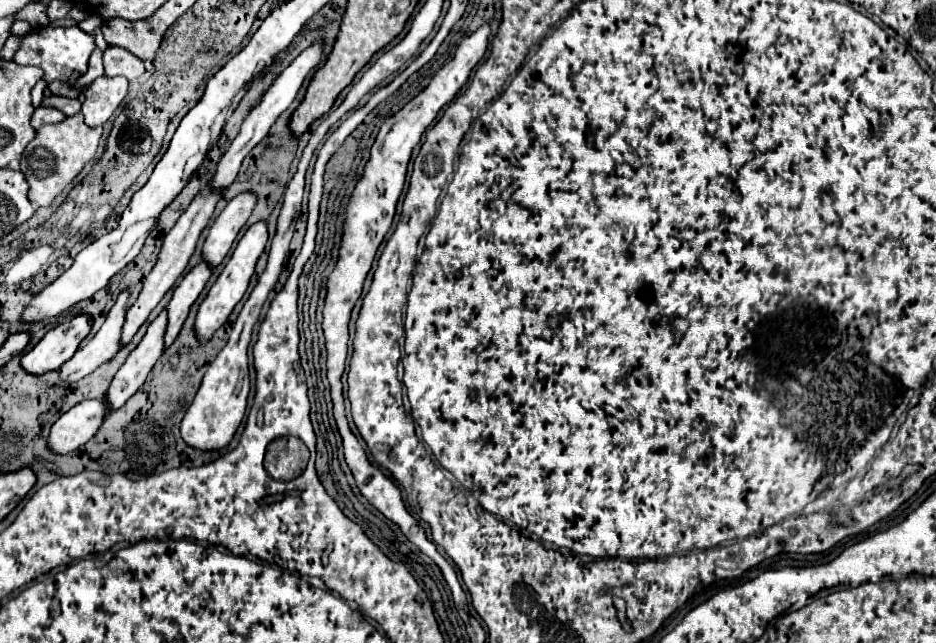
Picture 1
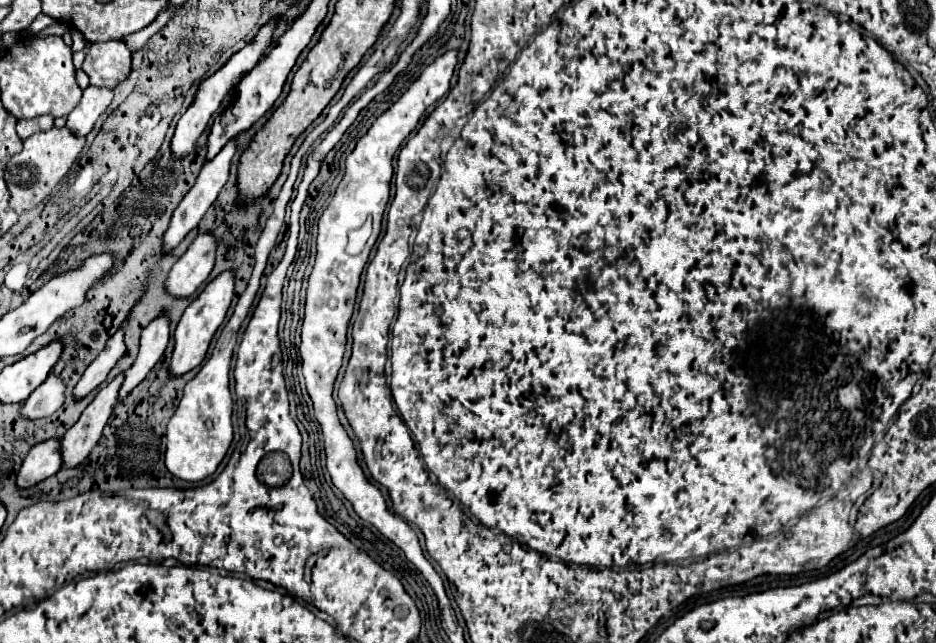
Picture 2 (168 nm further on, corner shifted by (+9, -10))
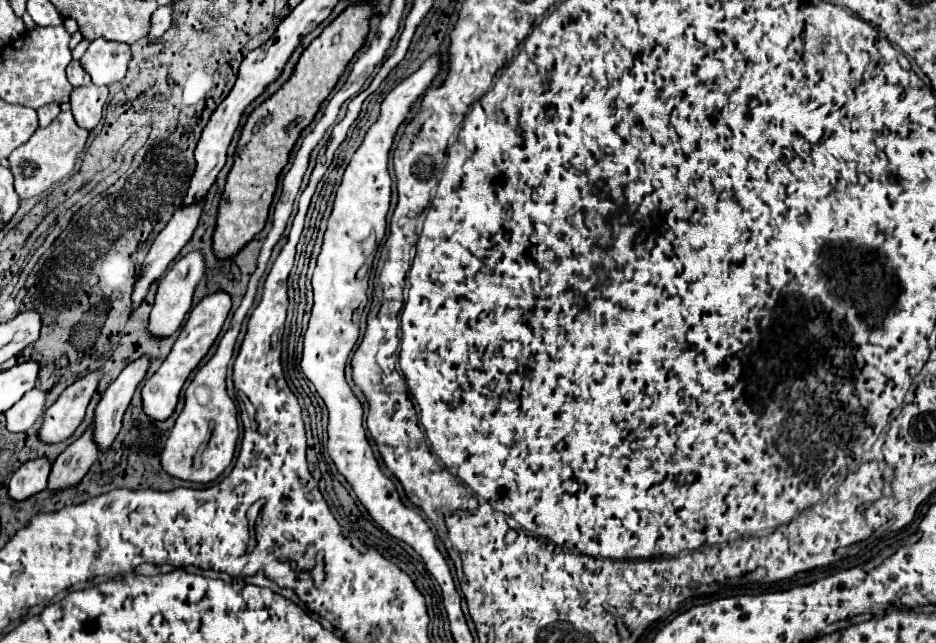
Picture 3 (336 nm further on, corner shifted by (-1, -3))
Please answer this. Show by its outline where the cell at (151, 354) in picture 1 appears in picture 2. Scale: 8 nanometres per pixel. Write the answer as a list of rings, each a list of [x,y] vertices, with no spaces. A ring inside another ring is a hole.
[[[118,375],[112,383],[98,391],[96,399],[84,409],[82,417],[62,439],[62,469],[78,467],[96,447],[102,437],[102,429],[112,415],[112,409],[118,399],[118,389],[122,383],[122,375]]]

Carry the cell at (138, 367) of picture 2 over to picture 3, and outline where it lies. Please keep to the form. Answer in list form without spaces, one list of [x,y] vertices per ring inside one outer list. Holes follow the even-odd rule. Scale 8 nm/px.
[[[144,354],[142,358],[130,362],[102,394],[102,400],[98,402],[94,414],[94,426],[96,426],[94,436],[100,450],[106,450],[120,432],[122,416],[134,396],[134,390],[146,378],[148,368],[150,368],[150,356]]]

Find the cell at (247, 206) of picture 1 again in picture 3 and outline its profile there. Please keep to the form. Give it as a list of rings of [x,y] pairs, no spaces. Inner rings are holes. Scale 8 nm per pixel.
[[[194,250],[190,254],[186,254],[184,258],[180,258],[160,280],[158,284],[158,292],[156,292],[156,300],[154,300],[154,306],[152,306],[152,314],[150,314],[150,332],[154,336],[172,336],[178,326],[182,324],[186,312],[190,310],[192,306],[192,294],[198,286],[198,282],[202,280],[206,272],[206,260],[204,260],[204,254],[200,250]]]

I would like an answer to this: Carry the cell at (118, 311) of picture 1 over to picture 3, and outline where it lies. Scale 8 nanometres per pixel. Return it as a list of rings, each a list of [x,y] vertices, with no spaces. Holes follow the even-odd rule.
[[[34,388],[6,412],[6,428],[12,432],[24,432],[32,428],[32,424],[40,416],[44,416],[44,412],[46,412],[46,392]]]

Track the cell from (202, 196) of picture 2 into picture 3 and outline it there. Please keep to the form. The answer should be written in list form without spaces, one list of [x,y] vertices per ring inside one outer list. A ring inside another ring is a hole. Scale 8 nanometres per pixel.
[[[206,200],[188,204],[188,206],[178,206],[178,210],[174,212],[174,216],[166,224],[166,228],[156,236],[156,240],[154,240],[154,244],[152,244],[152,248],[150,248],[146,260],[144,260],[142,272],[136,280],[134,298],[132,298],[134,308],[140,306],[140,302],[144,300],[144,296],[148,292],[148,286],[166,272],[168,264],[188,244],[188,240],[192,238],[196,226],[198,226],[204,204],[206,204]]]

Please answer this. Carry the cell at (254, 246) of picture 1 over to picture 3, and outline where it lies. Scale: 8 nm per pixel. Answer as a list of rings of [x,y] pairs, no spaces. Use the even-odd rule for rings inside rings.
[[[222,290],[204,296],[198,302],[198,306],[192,308],[166,362],[156,370],[156,374],[150,380],[146,380],[146,384],[142,388],[142,406],[148,416],[152,416],[154,420],[166,420],[174,412],[174,406],[178,402],[178,396],[180,396],[180,390],[182,390],[186,378],[200,364],[200,360],[208,354],[210,346],[216,342],[230,308],[232,308],[232,298],[228,292],[222,292]]]

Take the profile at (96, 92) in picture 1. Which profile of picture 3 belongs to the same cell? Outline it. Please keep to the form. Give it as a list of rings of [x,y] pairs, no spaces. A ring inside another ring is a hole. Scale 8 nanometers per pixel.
[[[88,84],[88,86],[74,88],[70,106],[72,106],[72,114],[76,118],[76,124],[80,124],[86,130],[92,130],[102,118],[102,110],[104,110],[106,100],[108,100],[106,86]]]

